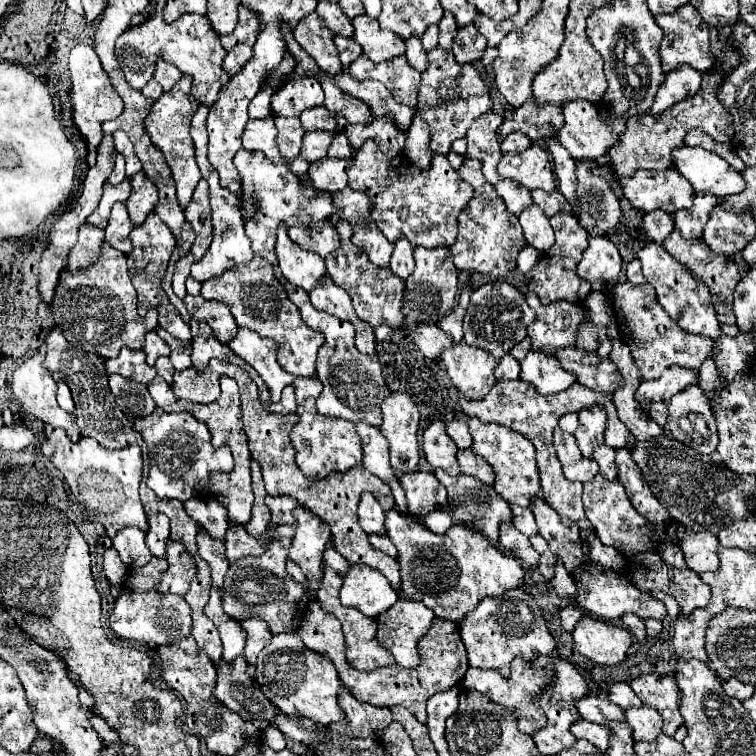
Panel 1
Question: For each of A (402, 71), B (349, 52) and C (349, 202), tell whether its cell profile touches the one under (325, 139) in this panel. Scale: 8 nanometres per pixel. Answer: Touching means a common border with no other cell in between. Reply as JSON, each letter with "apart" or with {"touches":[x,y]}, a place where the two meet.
{"A":"apart","B":"apart","C":"apart"}

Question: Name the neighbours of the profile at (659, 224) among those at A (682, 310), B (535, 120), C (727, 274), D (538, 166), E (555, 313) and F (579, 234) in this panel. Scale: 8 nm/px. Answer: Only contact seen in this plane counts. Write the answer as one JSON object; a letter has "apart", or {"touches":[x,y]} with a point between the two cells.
{"A":{"touches":[655,241]},"B":"apart","C":{"touches":[669,235]},"D":"apart","E":"apart","F":"apart"}

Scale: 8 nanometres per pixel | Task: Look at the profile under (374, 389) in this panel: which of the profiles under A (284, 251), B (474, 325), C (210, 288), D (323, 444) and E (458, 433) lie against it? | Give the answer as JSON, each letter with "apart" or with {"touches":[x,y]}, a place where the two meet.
{"A":{"touches":[294,285]},"B":"apart","C":{"touches":[305,322]},"D":{"touches":[326,414]},"E":"apart"}

